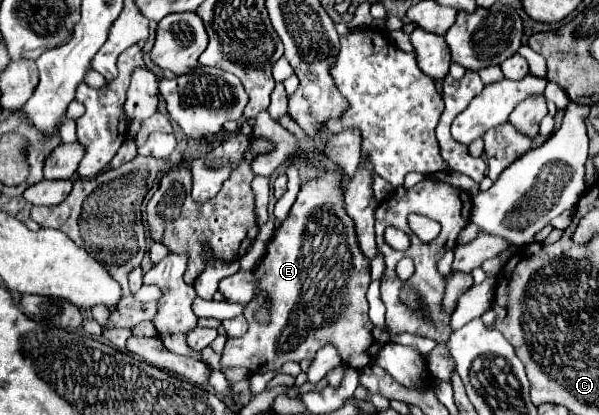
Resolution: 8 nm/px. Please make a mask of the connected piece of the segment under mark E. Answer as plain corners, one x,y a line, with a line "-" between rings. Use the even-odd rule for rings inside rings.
326,173
316,181
310,181
300,187
298,199
292,205
286,221
280,223
276,235
266,245
266,255
262,263
256,267
256,277
260,279
260,289
268,291
268,297
254,297
244,311
248,321
248,331
238,339
228,339
222,351
220,367
232,369
242,367
250,373
262,371
280,371
288,361
304,361
314,359
316,351
324,343
334,343
342,361
354,369
362,369
370,365
380,349
388,341
388,335
382,333
382,343
376,341
376,329
368,317
368,301
366,289
370,285
370,263
358,249
354,223
344,213
344,195
340,189
340,175
-
268,305
268,321
262,325
256,319
256,311

